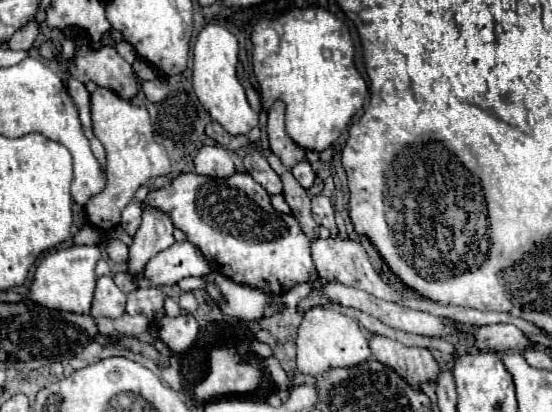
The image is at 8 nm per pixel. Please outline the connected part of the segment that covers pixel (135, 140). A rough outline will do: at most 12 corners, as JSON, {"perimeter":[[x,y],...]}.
{"perimeter":[[98,87],[92,129],[106,187],[84,205],[112,231],[136,189],[168,175],[148,111]]}

